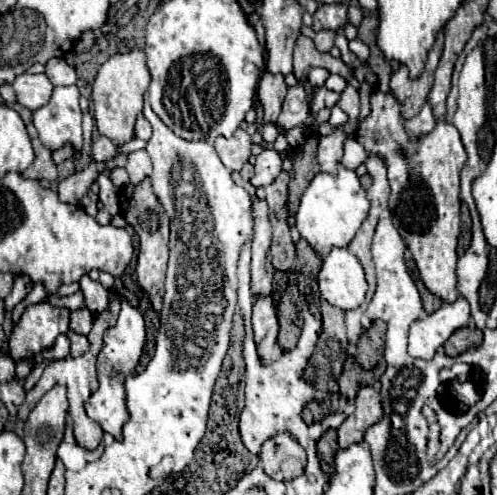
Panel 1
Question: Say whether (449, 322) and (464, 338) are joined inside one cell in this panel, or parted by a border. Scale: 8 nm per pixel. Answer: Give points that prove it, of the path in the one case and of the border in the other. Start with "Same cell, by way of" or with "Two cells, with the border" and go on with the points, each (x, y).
Two cells, with the border (441, 351), (445, 341), (455, 331), (471, 325)

